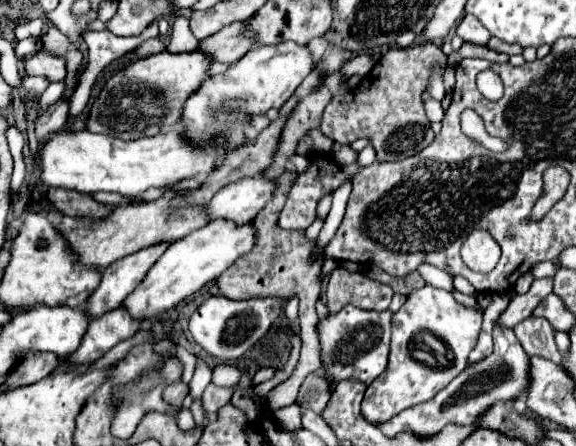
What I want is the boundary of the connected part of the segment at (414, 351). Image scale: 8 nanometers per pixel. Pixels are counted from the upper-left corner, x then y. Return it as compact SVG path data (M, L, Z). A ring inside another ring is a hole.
M424 286L414 290L392 316L392 342L386 370L368 386L362 400L362 416L378 426L390 422L402 410L434 398L468 364L468 354L478 340L482 310L466 308L446 290Z

